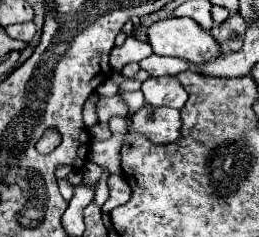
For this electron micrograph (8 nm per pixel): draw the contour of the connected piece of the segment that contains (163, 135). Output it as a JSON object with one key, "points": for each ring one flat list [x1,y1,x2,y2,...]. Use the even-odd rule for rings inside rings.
{"points":[[145,105,129,119,129,129,151,139,155,145,167,145,181,139,181,117,177,109]]}

